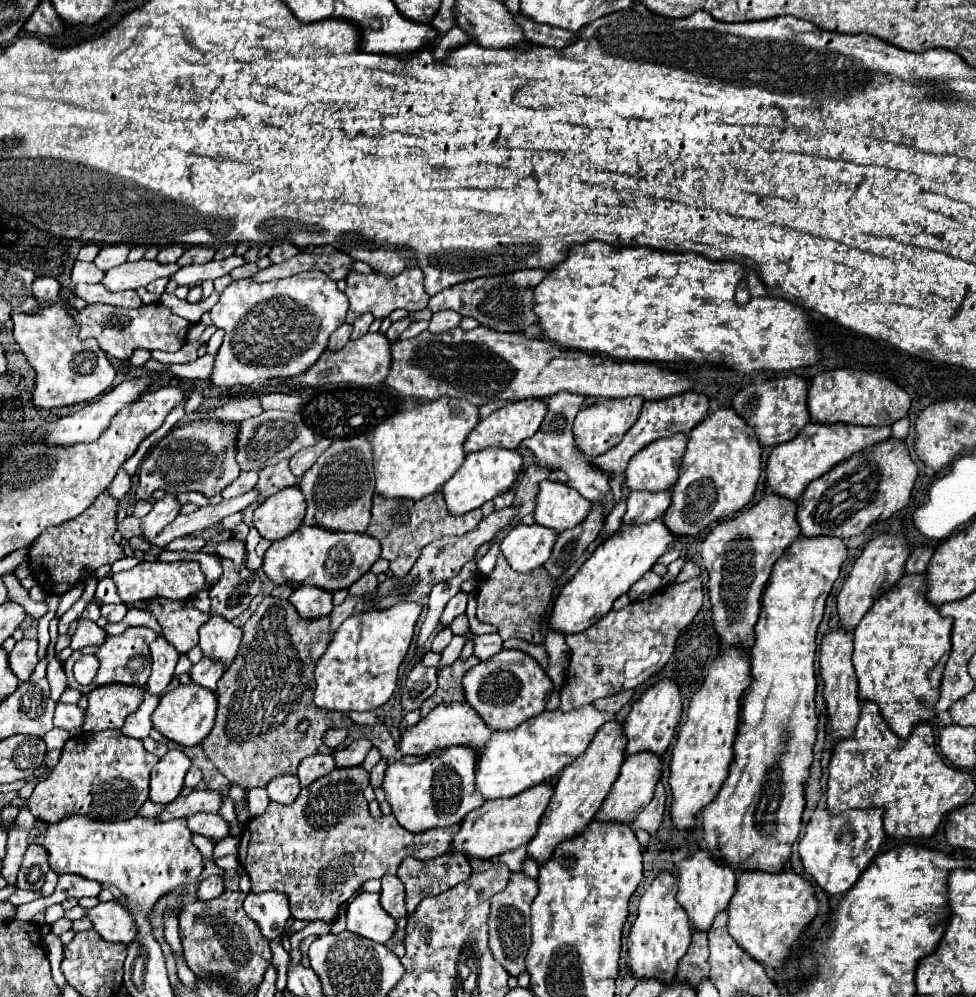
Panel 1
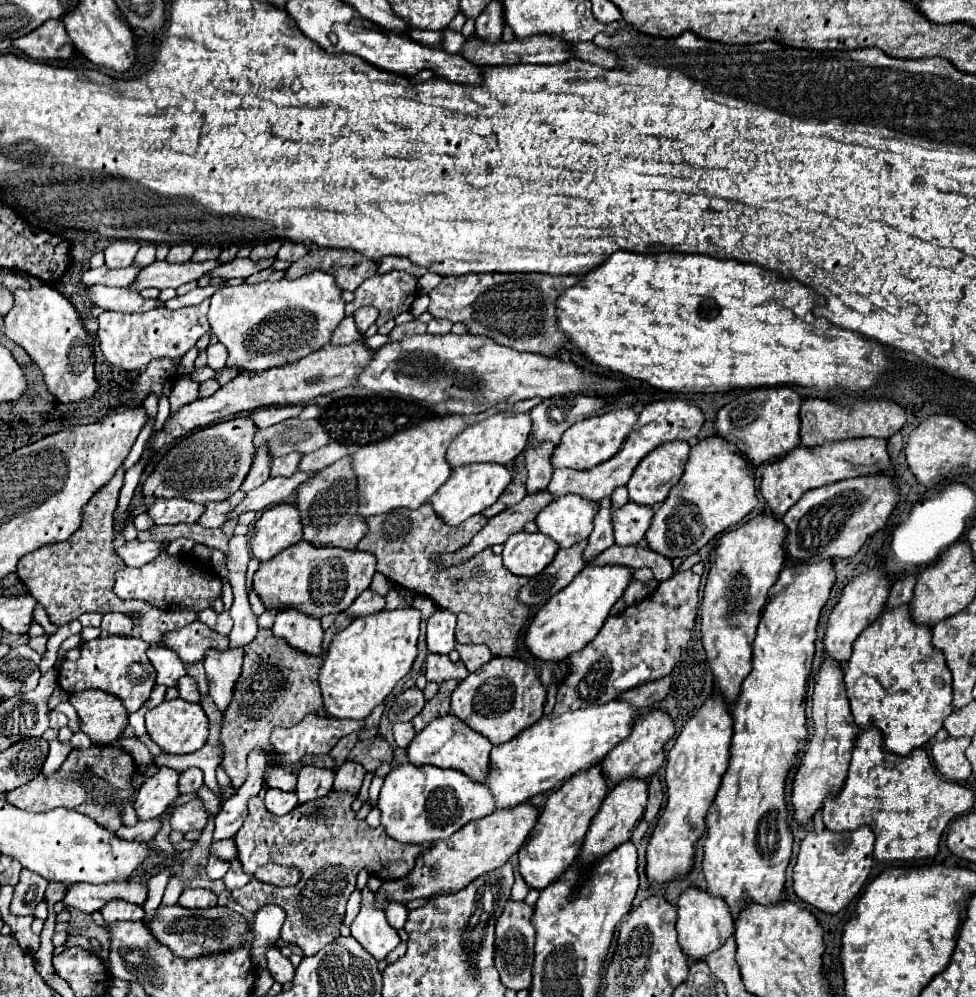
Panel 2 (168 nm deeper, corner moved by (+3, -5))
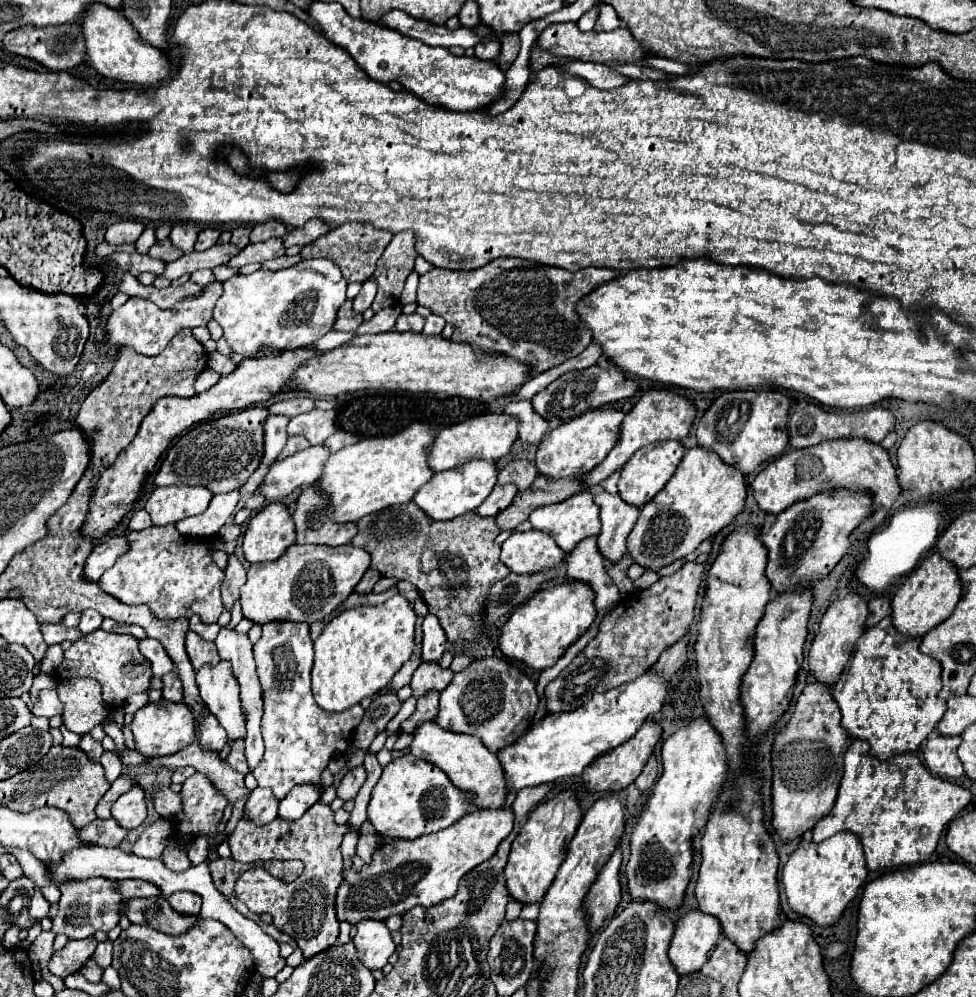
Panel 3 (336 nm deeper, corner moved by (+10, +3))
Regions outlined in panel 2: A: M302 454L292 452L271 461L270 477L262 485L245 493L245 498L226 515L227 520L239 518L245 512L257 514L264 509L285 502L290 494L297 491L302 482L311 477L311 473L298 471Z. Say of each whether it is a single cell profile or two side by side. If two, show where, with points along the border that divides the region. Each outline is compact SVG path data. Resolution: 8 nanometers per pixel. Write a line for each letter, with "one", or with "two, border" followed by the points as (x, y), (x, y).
A: two, border (297, 471), (288, 477), (270, 477)

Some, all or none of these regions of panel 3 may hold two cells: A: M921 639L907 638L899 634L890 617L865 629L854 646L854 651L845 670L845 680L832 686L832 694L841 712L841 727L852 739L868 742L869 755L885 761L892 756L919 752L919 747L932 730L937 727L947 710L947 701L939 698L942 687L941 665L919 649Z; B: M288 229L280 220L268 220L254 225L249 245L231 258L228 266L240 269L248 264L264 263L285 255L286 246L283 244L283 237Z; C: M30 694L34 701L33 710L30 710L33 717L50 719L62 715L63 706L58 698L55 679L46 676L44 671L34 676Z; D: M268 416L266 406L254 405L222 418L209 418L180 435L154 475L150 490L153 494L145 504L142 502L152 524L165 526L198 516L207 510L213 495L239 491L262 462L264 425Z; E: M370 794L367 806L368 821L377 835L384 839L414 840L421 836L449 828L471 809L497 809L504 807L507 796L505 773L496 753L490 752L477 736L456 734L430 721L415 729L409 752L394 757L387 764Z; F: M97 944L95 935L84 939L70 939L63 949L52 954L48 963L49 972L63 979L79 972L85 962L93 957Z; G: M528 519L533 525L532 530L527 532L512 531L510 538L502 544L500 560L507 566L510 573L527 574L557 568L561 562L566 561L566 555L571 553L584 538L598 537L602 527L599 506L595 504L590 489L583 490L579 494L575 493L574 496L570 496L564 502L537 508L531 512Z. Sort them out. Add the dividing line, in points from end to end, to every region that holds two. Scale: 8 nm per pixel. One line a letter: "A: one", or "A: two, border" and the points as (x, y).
A: one
B: two, border (282, 237), (271, 237), (264, 241), (250, 243)
C: two, border (55, 686), (41, 689), (35, 696), (35, 701)
D: two, border (153, 487), (172, 484), (198, 484), (204, 485), (214, 494)
E: two, border (409, 751), (413, 756), (436, 765), (459, 789), (467, 792), (471, 796), (474, 808)
F: one
G: two, border (533, 529), (539, 529), (546, 533), (567, 553)

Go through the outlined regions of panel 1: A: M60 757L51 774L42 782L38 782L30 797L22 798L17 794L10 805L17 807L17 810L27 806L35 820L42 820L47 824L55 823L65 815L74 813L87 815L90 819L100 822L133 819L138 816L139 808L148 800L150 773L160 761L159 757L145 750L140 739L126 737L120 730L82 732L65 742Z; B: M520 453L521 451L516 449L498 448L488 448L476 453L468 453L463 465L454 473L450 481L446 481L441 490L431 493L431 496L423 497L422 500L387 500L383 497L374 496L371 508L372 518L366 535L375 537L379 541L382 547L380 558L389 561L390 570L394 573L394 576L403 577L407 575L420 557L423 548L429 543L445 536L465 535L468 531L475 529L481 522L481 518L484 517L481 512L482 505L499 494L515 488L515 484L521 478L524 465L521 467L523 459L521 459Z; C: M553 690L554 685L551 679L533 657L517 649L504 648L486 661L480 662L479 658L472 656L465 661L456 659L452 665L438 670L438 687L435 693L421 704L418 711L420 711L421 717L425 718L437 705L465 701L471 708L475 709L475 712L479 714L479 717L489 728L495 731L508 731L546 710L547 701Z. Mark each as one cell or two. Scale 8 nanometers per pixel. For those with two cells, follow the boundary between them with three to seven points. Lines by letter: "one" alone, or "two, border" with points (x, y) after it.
A: one
B: two, border (441, 490), (440, 493), (446, 510), (452, 515), (461, 515), (474, 508), (480, 508)
C: two, border (479, 662), (462, 677), (461, 687), (465, 700)

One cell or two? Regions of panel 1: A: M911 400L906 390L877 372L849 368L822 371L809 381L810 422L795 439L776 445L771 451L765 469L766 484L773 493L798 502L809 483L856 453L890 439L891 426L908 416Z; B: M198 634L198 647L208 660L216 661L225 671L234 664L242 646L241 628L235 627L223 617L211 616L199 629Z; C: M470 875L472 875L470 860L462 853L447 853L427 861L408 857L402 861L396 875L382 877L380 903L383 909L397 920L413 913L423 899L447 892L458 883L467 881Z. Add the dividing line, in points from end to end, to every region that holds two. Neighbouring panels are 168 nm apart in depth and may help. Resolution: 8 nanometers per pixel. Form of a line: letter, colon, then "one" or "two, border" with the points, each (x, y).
A: two, border (810, 421), (821, 424), (845, 423), (890, 426)
B: one
C: two, border (396, 875), (404, 886), (404, 903), (408, 914)

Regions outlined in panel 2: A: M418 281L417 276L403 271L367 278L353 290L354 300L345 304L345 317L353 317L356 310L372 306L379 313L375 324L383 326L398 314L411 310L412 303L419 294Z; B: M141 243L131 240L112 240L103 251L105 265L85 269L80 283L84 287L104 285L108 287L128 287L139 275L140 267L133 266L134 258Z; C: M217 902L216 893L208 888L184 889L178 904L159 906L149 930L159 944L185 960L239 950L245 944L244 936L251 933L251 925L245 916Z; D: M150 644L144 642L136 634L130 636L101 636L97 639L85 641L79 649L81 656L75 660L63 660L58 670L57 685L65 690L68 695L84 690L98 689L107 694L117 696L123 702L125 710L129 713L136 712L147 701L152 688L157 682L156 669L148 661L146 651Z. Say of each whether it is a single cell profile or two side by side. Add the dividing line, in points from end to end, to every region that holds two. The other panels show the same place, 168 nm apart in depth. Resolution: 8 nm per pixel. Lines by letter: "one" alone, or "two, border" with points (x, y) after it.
A: one
B: two, border (105, 264), (107, 267), (114, 269), (132, 265)
C: two, border (177, 904), (191, 908), (204, 908), (216, 905)
D: one

